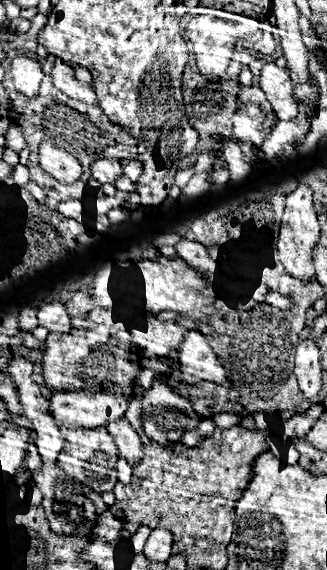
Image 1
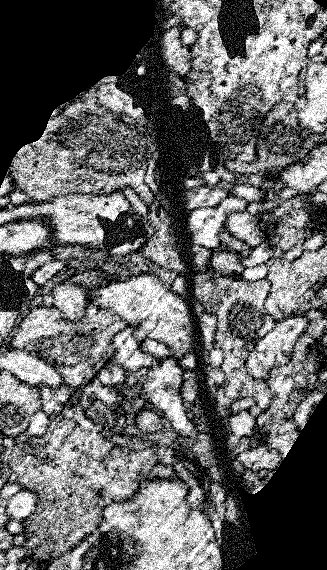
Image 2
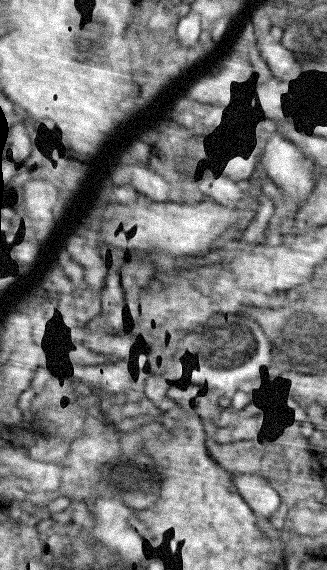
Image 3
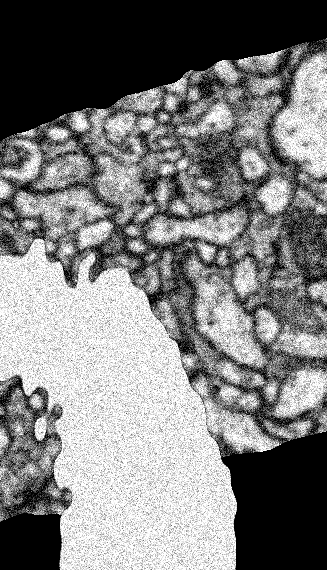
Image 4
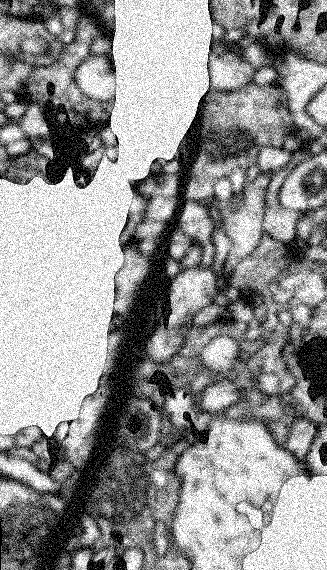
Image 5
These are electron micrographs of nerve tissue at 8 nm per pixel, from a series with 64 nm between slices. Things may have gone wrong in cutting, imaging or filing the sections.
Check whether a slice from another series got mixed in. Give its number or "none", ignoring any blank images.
none

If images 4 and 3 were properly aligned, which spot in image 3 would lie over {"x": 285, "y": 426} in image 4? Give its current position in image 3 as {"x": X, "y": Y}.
{"x": 321, "y": 201}

